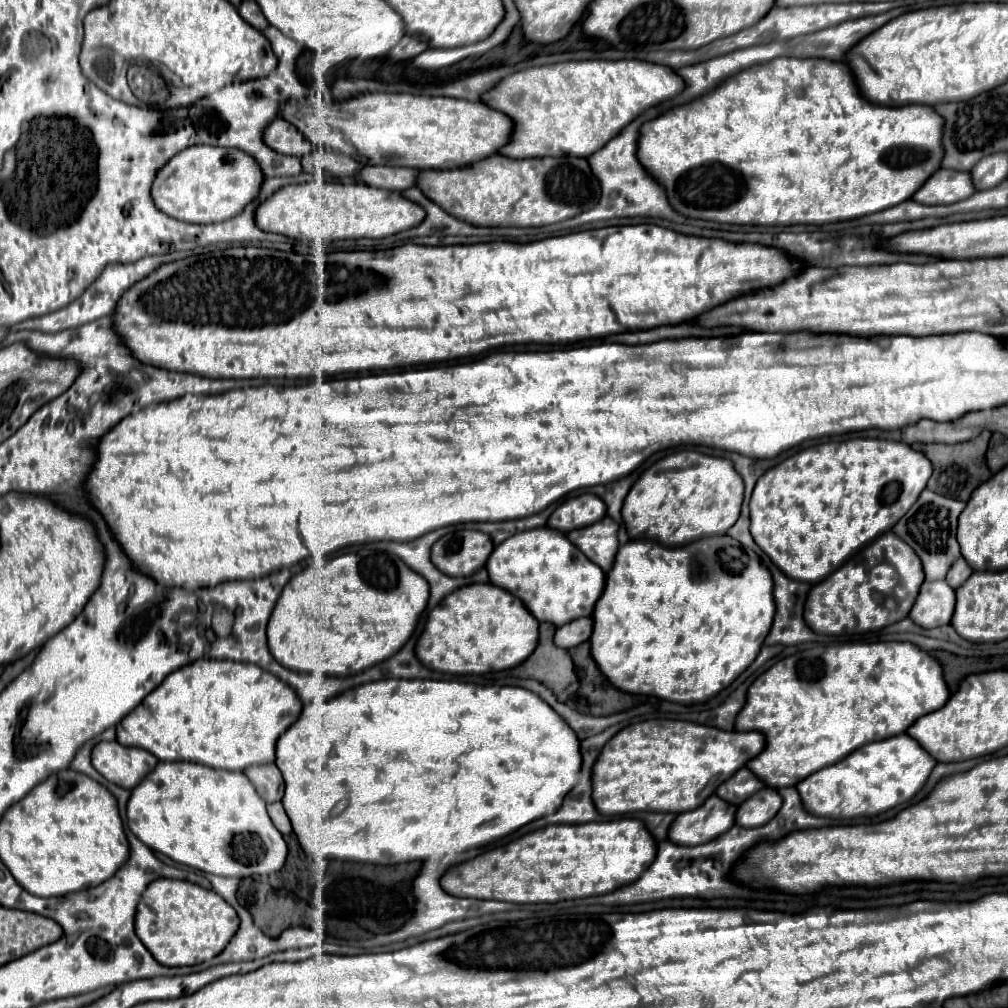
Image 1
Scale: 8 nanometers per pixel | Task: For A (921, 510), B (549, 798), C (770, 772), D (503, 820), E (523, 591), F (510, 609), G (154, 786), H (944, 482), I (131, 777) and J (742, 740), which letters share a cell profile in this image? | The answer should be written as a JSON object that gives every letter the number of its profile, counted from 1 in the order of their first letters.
{"A":1,"B":2,"C":3,"D":2,"E":4,"F":5,"G":6,"H":7,"I":8,"J":9}

